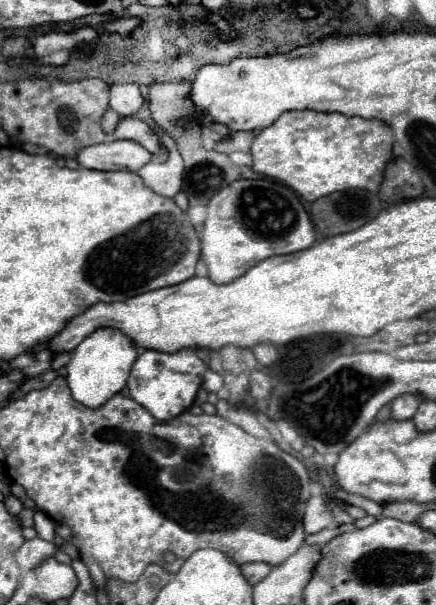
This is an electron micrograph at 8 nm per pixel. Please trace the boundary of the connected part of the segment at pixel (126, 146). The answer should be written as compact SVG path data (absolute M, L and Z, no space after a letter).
M110 140L80 150L80 166L92 170L130 170L136 172L152 160L152 154L134 140Z

